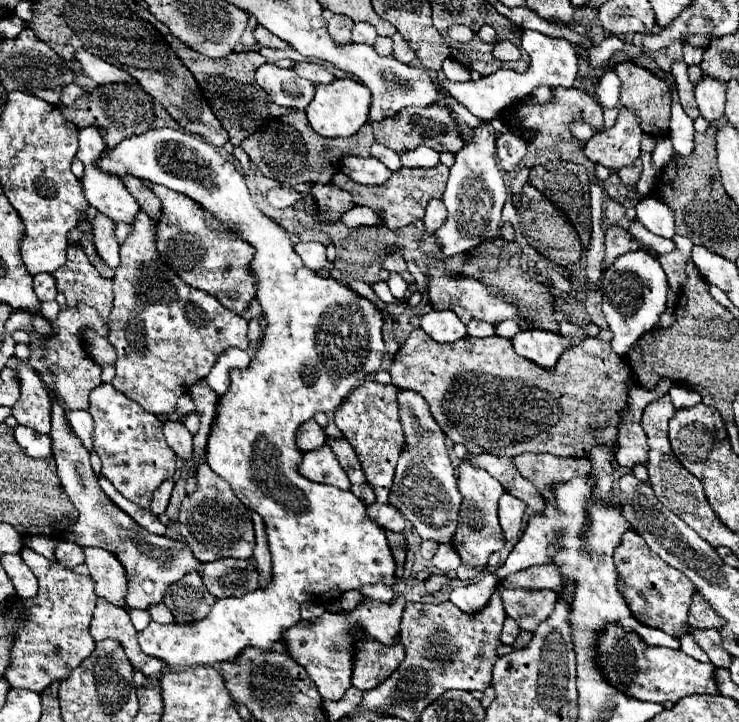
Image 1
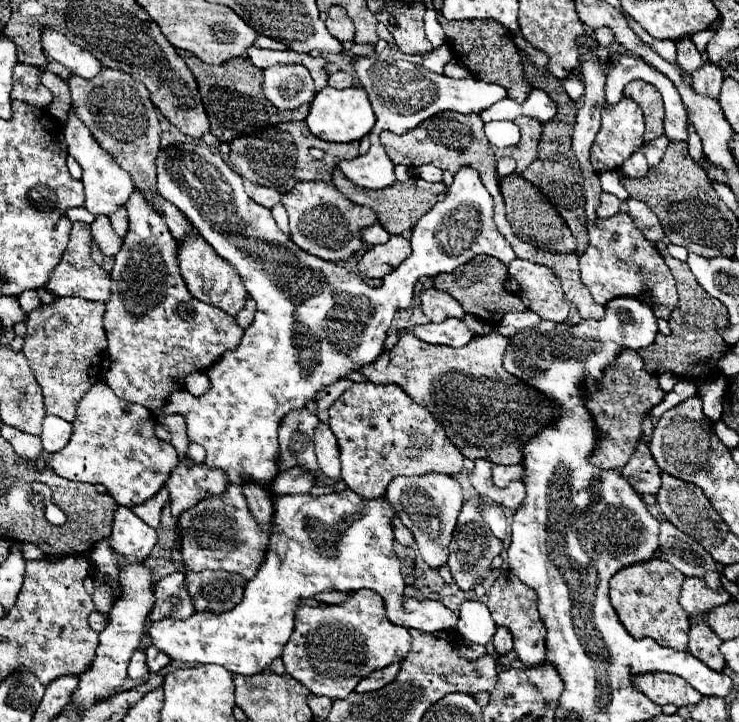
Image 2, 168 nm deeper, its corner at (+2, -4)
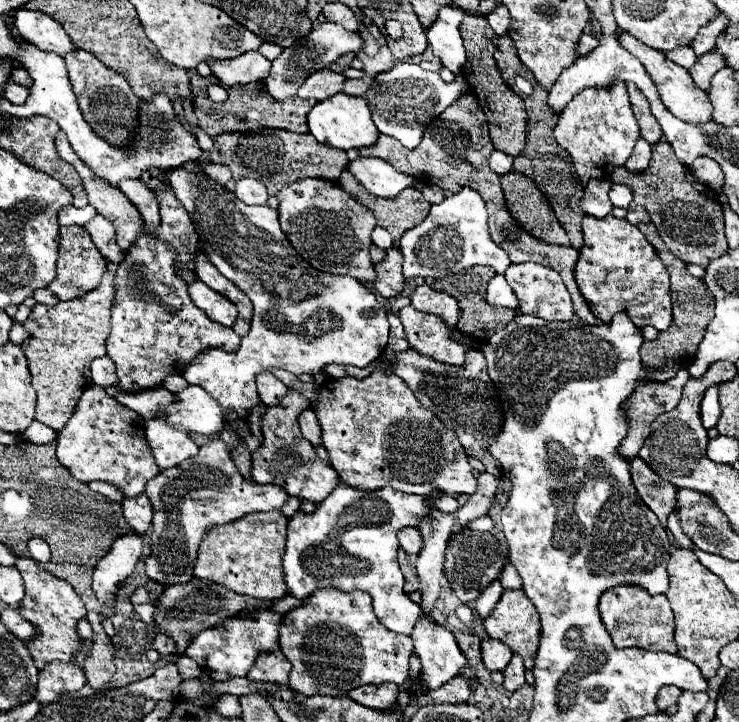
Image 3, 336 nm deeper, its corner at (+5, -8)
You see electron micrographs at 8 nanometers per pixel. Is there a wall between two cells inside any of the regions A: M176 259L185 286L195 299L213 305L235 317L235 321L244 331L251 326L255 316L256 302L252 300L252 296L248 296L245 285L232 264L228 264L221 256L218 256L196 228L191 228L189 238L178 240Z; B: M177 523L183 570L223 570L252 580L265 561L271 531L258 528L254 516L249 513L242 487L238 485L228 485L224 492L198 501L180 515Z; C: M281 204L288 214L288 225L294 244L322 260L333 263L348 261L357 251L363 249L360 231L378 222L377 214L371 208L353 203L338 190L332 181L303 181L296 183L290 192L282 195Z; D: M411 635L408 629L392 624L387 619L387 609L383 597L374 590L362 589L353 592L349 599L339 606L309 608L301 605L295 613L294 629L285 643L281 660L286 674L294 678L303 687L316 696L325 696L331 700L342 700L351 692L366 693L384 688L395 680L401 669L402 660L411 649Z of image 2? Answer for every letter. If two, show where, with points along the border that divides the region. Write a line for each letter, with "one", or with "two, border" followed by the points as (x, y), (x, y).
A: two, border (248, 296), (242, 309), (233, 316)
B: one
C: one
D: two, border (400, 662), (395, 661), (384, 667), (374, 669), (356, 684), (354, 690)

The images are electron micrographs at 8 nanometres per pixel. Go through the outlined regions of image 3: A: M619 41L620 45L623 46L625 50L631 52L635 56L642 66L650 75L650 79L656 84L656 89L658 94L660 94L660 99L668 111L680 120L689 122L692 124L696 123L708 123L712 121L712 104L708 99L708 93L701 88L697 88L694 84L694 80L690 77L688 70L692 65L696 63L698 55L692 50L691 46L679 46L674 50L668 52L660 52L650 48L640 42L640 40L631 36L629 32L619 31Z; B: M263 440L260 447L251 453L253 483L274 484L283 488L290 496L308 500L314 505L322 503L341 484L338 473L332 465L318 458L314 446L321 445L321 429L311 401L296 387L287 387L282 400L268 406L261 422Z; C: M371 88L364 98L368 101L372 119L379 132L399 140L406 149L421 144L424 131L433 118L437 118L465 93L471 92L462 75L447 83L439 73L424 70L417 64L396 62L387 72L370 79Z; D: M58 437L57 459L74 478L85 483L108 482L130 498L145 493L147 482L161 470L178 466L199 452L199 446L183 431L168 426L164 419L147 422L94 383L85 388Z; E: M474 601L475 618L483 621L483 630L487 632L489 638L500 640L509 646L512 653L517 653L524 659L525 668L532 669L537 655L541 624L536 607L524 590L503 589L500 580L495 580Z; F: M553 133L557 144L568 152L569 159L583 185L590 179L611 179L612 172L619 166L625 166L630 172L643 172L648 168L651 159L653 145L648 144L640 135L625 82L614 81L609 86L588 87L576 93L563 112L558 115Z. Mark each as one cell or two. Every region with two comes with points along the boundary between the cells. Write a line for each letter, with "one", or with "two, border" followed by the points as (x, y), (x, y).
A: two, border (665, 53), (667, 57), (687, 70)
B: two, border (310, 407), (306, 407), (297, 416), (297, 423), (301, 434), (314, 445)
C: one
D: two, border (146, 421), (144, 438), (149, 445), (155, 465), (160, 471)
E: two, border (504, 589), (491, 613), (482, 620)
F: two, border (641, 137), (633, 145), (631, 154), (625, 160), (625, 165)

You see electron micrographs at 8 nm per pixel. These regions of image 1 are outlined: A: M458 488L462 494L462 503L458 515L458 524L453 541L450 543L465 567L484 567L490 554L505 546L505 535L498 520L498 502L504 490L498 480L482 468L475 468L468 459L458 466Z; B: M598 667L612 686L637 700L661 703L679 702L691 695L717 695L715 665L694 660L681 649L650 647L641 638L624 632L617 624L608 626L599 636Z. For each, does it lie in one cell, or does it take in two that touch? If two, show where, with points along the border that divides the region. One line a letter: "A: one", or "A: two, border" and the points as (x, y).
A: one
B: one

